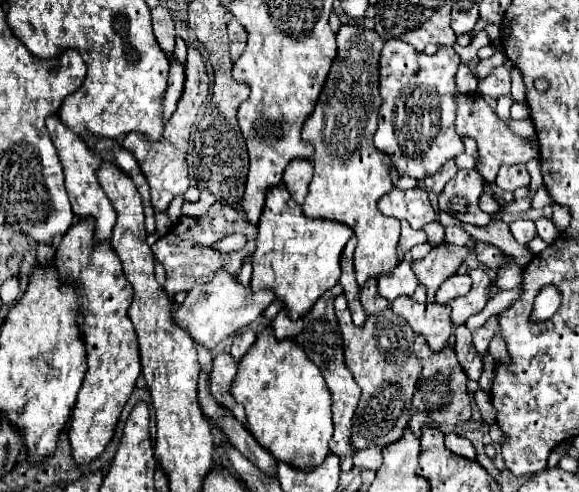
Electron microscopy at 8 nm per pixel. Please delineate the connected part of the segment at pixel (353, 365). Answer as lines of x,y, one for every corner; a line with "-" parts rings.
344,295
336,297
334,307
344,339
344,363
362,389
352,423
352,447
356,451
370,445
382,449
384,445
400,439
400,433
414,415
412,395
422,371
420,361
414,357
414,333
408,329
408,323
402,317
396,317
390,309
376,317
368,317
364,329
356,329

